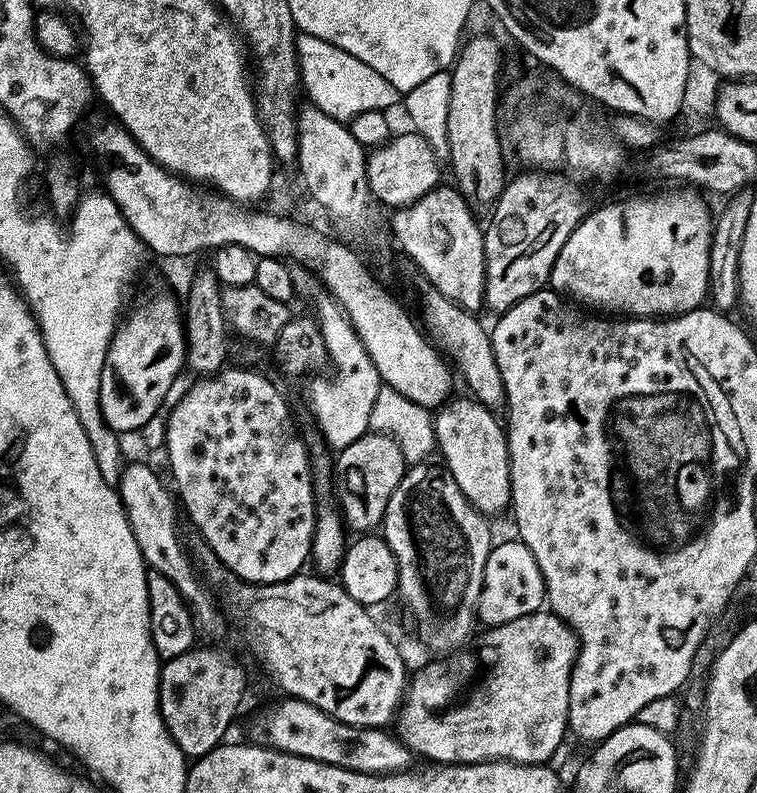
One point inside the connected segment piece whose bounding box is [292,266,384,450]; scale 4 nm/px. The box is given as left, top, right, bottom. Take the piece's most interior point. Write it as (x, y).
(343, 403)

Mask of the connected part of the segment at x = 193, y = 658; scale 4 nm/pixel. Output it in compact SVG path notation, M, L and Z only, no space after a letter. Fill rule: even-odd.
M193 647L191 652L163 661L160 670L160 713L166 730L188 758L205 756L210 750L220 747L227 737L224 735L227 734L240 703L244 700L244 687L248 684L247 678L244 677L243 666L234 657L227 656L216 648L200 647Z

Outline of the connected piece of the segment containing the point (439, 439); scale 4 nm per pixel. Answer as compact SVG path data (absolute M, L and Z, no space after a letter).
M449 399L443 407L435 413L434 423L436 432L435 447L444 455L443 467L458 482L462 494L485 517L492 518L495 512L500 512L512 503L512 491L510 490L510 462L508 461L508 438L505 429L495 420L493 409L486 408L477 403L475 399L468 400Z

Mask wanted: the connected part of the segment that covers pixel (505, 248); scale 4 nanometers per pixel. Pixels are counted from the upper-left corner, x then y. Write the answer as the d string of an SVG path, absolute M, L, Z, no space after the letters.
M524 170L521 176L507 181L500 197L491 209L492 221L484 228L484 253L486 254L486 282L484 304L493 314L513 308L522 298L541 291L551 281L552 267L558 258L558 250L566 246L566 238L585 218L584 196L568 180L552 176L548 170Z

